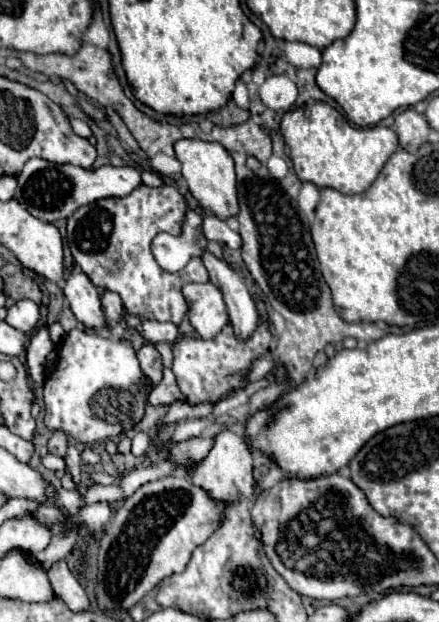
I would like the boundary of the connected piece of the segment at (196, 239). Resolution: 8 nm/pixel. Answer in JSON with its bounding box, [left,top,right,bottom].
[153,210,207,272]

